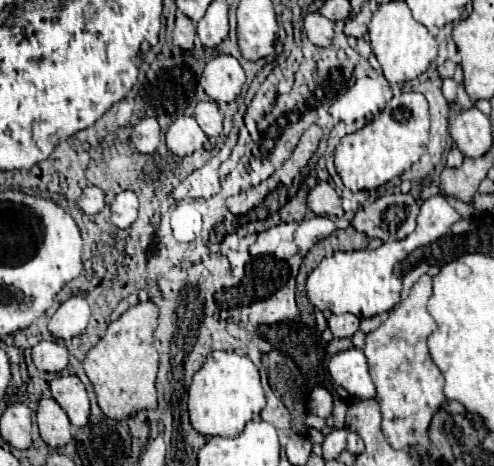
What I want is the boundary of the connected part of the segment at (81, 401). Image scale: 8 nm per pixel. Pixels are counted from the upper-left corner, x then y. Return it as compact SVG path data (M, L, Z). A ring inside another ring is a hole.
M59 376L51 382L51 394L55 402L65 410L71 424L83 428L89 422L89 396L83 382L77 376Z

